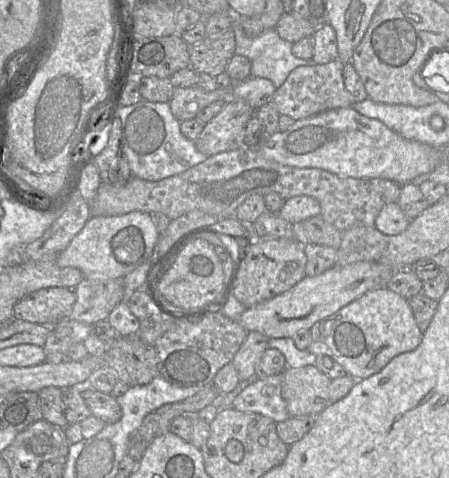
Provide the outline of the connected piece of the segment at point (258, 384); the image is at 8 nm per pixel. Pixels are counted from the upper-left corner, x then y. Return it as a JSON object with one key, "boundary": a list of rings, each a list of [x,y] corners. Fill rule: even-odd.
{"boundary":[[[282,374],[257,378],[233,401],[232,408],[241,412],[256,413],[279,423],[290,418],[281,393]]]}

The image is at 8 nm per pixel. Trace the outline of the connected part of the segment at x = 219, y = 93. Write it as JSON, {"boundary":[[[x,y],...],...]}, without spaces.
{"boundary":[[[233,85],[205,91],[198,87],[176,87],[168,102],[174,117],[182,122],[194,119],[198,112],[215,101],[227,101],[233,97]]]}

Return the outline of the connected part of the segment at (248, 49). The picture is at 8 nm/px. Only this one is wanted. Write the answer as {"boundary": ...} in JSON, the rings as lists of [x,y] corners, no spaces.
{"boundary":[[[231,13],[231,28],[235,32],[236,41],[235,54],[245,56],[250,60],[251,76],[269,79],[275,88],[278,88],[296,67],[314,65],[311,59],[301,59],[294,56],[291,51],[293,43],[281,39],[275,28],[263,32],[257,37],[248,37],[241,27],[240,16],[245,15]]]}

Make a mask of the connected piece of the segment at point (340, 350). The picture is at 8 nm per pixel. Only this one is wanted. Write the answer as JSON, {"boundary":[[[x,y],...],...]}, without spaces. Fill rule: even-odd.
{"boundary":[[[387,288],[366,292],[335,314],[314,324],[310,333],[311,343],[307,351],[315,356],[330,357],[340,364],[347,375],[354,380],[365,379],[379,372],[395,356],[414,350],[420,344],[423,336],[408,300]]]}

